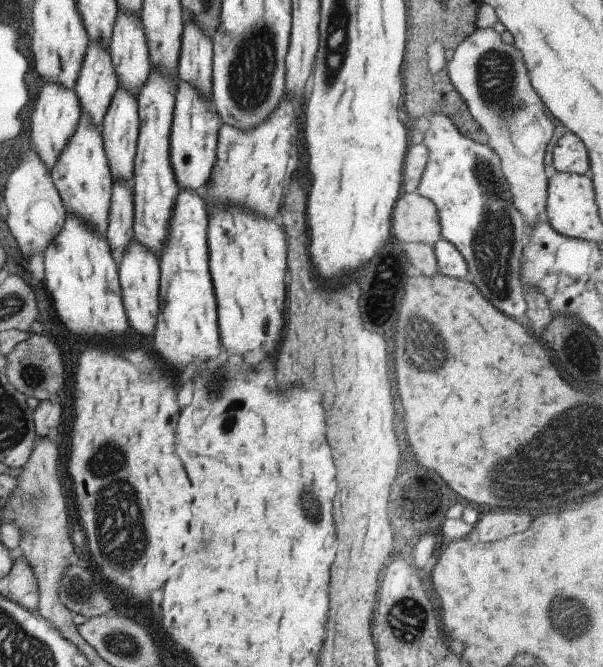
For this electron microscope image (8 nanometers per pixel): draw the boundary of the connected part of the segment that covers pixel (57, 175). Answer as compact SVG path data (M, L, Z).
M87 113L80 115L78 128L76 128L74 136L70 138L70 142L66 144L66 148L62 150L62 154L58 156L58 162L54 164L51 177L56 192L60 194L66 214L70 212L70 214L82 218L84 222L92 225L97 233L104 235L111 206L113 177L105 151L103 134Z

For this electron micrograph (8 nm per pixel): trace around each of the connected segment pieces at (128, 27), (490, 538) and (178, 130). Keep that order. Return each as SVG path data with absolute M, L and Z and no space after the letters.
M128 9L117 10L109 52L119 79L118 87L127 87L137 96L144 82L147 82L151 71L148 39L140 13Z
M488 510L474 526L478 532L478 540L482 542L496 542L506 536L524 532L532 522L530 514L516 512L516 510Z
M181 81L177 90L175 110L170 132L171 166L174 170L174 175L180 189L193 189L194 191L201 192L204 186L208 183L208 180L210 180L212 170L215 168L217 162L217 141L220 128L223 124L219 113L214 108L213 100L210 97L205 97L205 94L192 83Z

